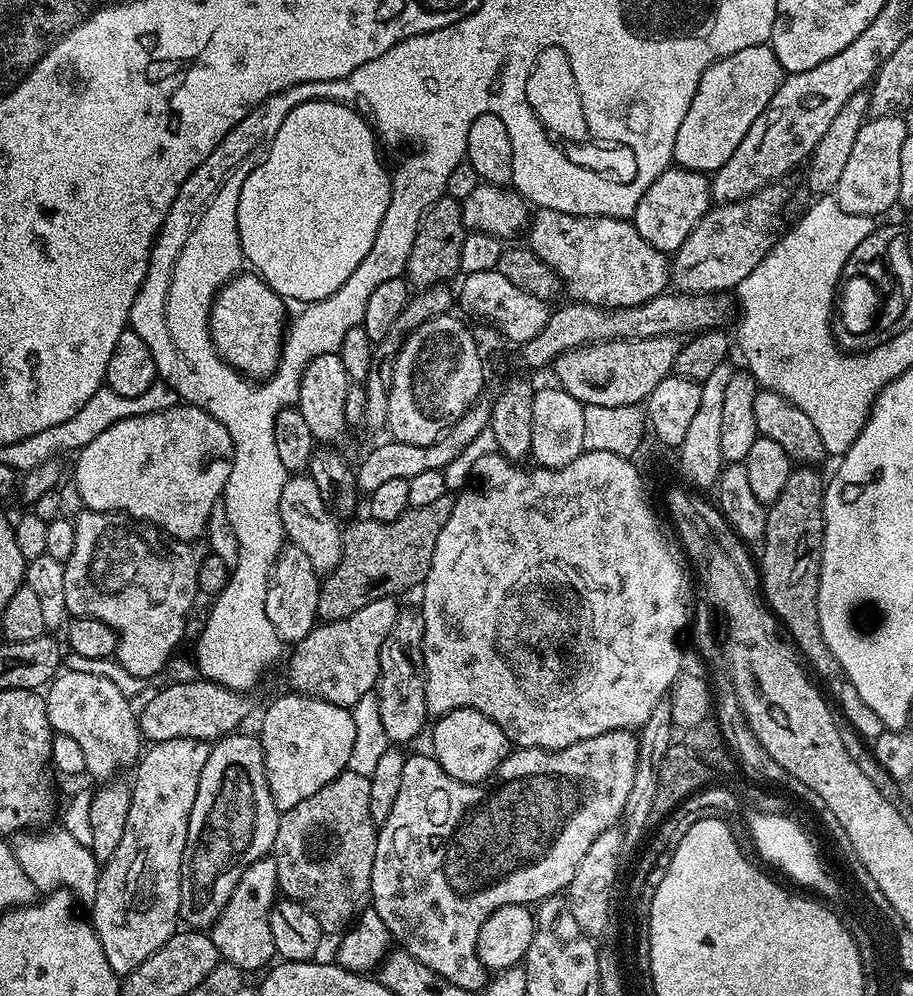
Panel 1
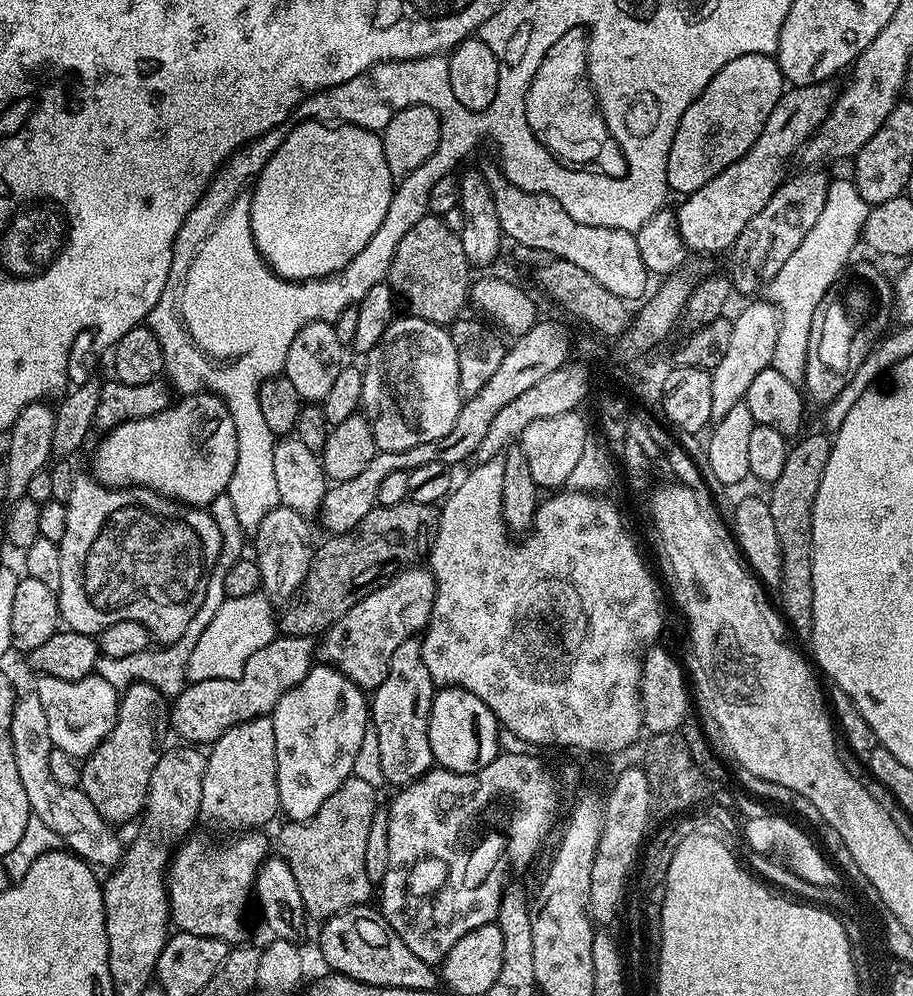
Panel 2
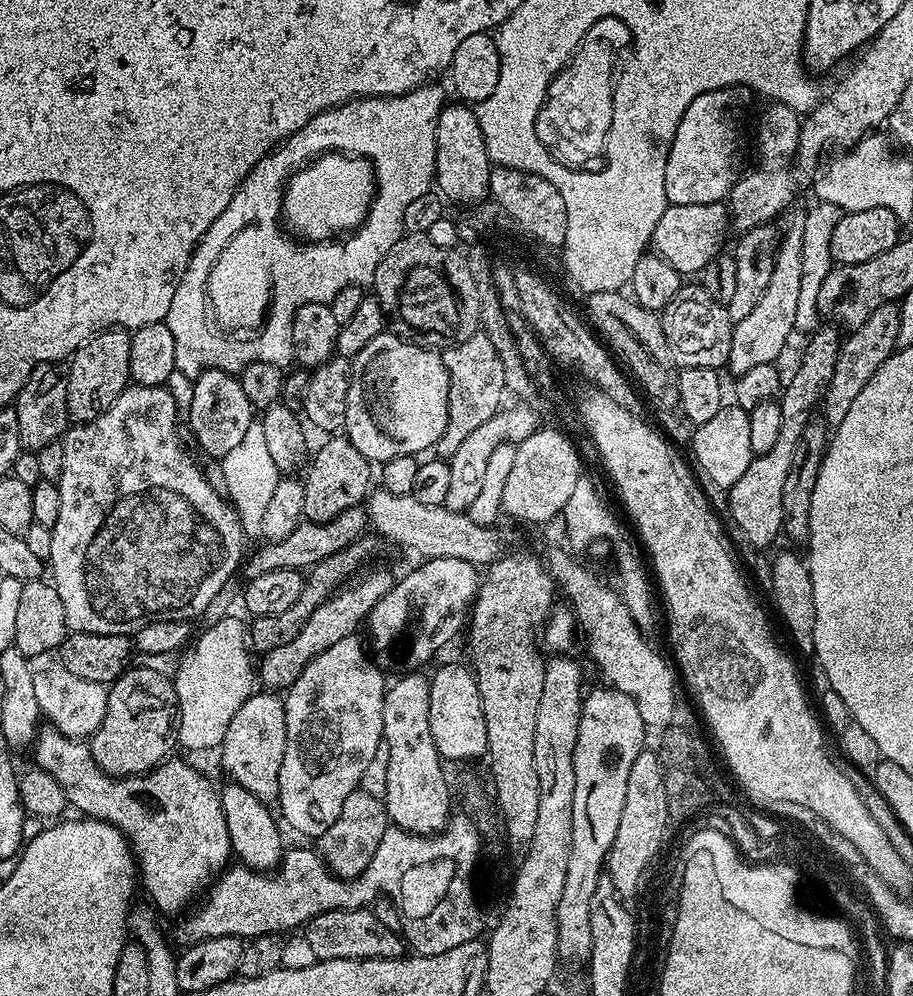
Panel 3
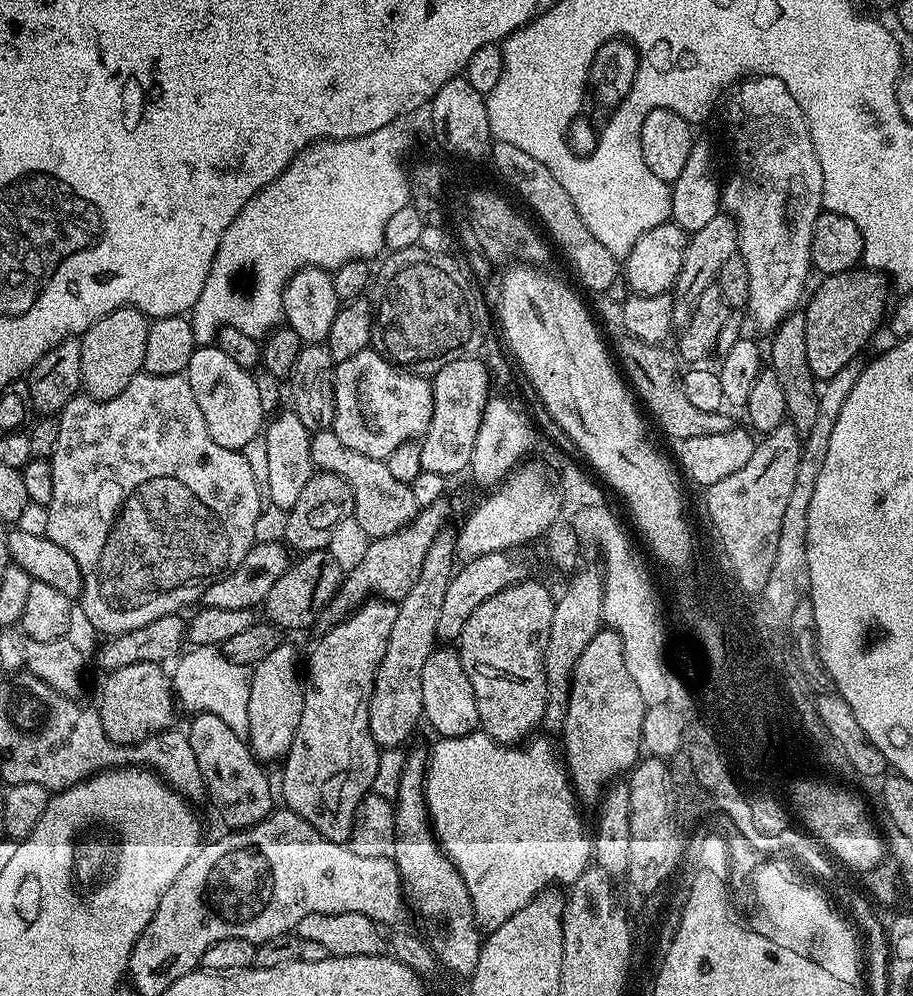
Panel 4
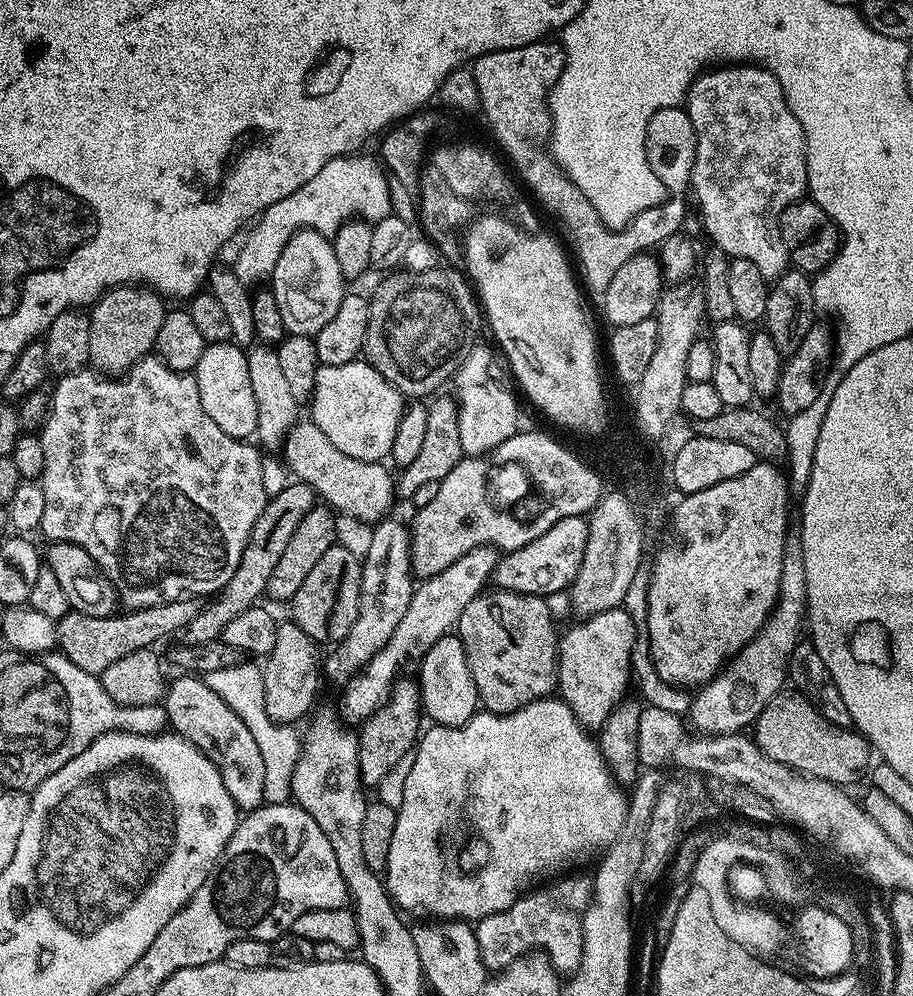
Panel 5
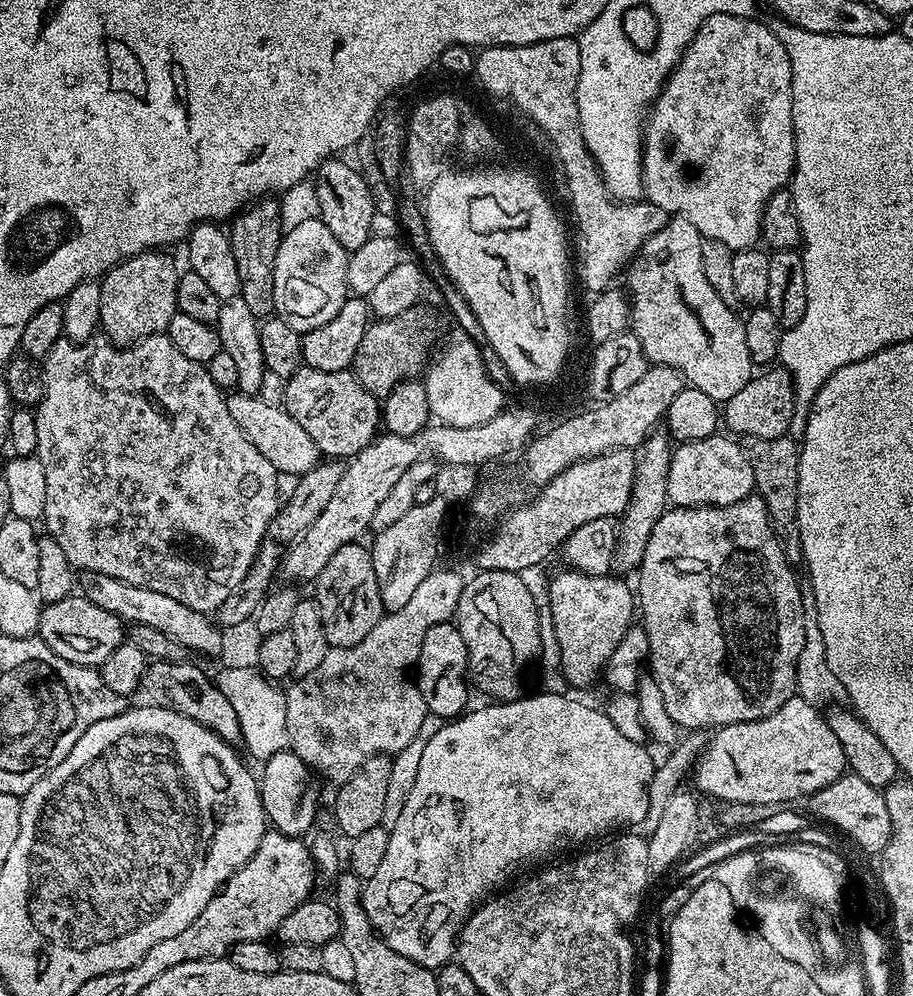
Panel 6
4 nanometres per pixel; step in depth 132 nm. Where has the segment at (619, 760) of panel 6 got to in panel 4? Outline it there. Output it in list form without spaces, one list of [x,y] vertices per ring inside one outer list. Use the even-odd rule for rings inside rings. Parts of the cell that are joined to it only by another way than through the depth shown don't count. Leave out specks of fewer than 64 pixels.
[[[477,730],[465,736],[446,736],[437,739],[435,741],[437,744],[430,748],[428,771],[424,773],[424,797],[428,807],[428,819],[432,821],[432,830],[436,833],[436,839],[439,840],[444,855],[462,874],[472,899],[472,909],[476,912],[476,926],[485,933],[498,930],[498,926],[502,926],[502,922],[506,922],[506,918],[514,918],[514,914],[518,914],[518,910],[522,910],[522,906],[529,904],[545,886],[553,885],[555,882],[564,886],[572,885],[582,873],[589,871],[594,860],[592,850],[594,836],[589,825],[587,828],[583,818],[580,817],[579,810],[581,811],[581,809],[578,807],[576,789],[572,787],[567,767],[558,755],[557,745],[555,748],[548,740],[536,739],[529,739],[519,746],[509,746],[500,744],[482,730]]]

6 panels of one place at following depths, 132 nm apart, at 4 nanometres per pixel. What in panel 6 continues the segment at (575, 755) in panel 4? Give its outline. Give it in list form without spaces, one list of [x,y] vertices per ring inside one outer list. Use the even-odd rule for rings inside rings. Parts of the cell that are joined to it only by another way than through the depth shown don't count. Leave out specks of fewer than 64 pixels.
[[[563,570],[548,584],[548,600],[546,607],[550,610],[554,622],[556,635],[556,651],[560,658],[559,671],[576,688],[588,688],[595,680],[601,679],[604,664],[614,654],[614,646],[622,640],[628,628],[633,627],[634,613],[638,604],[634,599],[634,592],[627,588],[620,580],[615,580],[615,575],[591,576],[585,572]]]

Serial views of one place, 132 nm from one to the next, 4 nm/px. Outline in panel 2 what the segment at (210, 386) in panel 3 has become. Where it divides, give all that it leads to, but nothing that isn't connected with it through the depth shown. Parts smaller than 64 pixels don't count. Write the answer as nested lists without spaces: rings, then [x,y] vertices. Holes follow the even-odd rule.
[[[197,392],[195,394],[185,395],[183,398],[177,399],[166,410],[162,410],[153,416],[143,416],[137,420],[122,420],[115,428],[109,429],[103,433],[104,441],[96,448],[96,453],[92,456],[91,475],[100,484],[105,484],[108,488],[148,488],[152,492],[158,493],[159,496],[168,496],[172,500],[178,501],[180,504],[189,506],[208,506],[214,502],[223,492],[228,491],[230,486],[230,478],[234,474],[234,466],[238,462],[238,438],[234,430],[234,418],[230,414],[228,404],[221,396],[215,396],[212,392]]]

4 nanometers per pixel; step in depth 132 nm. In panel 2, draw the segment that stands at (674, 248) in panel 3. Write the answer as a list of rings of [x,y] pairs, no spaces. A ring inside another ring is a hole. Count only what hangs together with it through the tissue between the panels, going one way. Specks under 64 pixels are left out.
[[[831,83],[789,87],[778,106],[770,110],[758,142],[738,162],[726,166],[722,174],[710,178],[706,186],[698,191],[685,195],[680,209],[675,209],[676,225],[682,242],[689,253],[724,252],[731,249],[735,240],[745,229],[746,224],[768,202],[777,187],[786,179],[784,171],[788,168],[788,159],[795,157],[817,128],[828,116],[834,99]]]

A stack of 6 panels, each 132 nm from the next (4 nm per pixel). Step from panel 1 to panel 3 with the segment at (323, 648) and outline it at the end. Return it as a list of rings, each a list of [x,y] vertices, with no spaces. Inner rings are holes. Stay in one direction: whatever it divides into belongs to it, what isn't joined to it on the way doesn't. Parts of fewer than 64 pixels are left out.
[[[462,558],[425,559],[417,564],[420,565],[413,572],[406,573],[401,580],[399,577],[393,583],[390,591],[373,606],[372,613],[366,621],[370,652],[377,666],[382,670],[393,668],[396,674],[403,673],[405,670],[423,669],[423,664],[430,663],[432,655],[439,648],[446,647],[459,632],[461,635],[470,616],[470,605],[476,599],[476,592],[480,589],[482,579],[477,565],[466,562]]]

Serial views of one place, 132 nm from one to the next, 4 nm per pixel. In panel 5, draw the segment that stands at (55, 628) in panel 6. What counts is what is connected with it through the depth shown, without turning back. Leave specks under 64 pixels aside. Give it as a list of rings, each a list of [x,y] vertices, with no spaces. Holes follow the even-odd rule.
[[[199,599],[171,600],[165,604],[155,604],[149,608],[134,608],[110,616],[91,616],[81,612],[68,611],[56,621],[56,643],[67,660],[74,662],[82,670],[99,674],[118,658],[134,654],[134,650],[152,648],[167,636],[183,633],[202,607]]]

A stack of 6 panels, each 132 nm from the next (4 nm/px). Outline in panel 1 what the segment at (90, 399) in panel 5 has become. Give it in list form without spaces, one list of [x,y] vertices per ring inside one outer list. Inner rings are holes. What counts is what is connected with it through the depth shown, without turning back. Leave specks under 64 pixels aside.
[[[87,510],[80,513],[74,521],[76,533],[74,534],[74,554],[64,563],[64,573],[66,574],[66,606],[73,617],[89,616],[98,618],[98,622],[106,622],[116,631],[116,664],[124,667],[132,676],[145,678],[145,676],[156,676],[168,664],[168,659],[172,656],[172,651],[180,644],[180,639],[184,636],[184,627],[188,624],[188,611],[192,608],[192,603],[198,597],[198,566],[200,556],[195,552],[193,545],[186,540],[176,540],[172,536],[167,536],[153,524],[145,524],[142,520],[136,520],[133,516],[127,516],[125,512],[89,512]]]

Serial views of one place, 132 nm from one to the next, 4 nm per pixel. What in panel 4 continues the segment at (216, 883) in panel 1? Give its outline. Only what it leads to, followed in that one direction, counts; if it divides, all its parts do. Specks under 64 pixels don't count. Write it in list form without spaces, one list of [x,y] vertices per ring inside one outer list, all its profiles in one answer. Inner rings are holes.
[[[288,642],[280,643],[267,658],[262,658],[262,662],[251,669],[248,685],[248,746],[260,762],[279,761],[287,756],[298,730],[298,722],[302,722],[306,684],[302,679],[301,665],[300,668],[296,665],[295,646]]]

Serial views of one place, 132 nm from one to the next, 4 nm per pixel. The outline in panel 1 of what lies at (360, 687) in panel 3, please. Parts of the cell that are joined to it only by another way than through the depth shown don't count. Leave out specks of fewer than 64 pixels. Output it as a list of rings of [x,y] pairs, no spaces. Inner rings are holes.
[[[287,695],[265,710],[258,729],[270,794],[281,814],[338,778],[347,769],[350,750],[354,750],[354,718],[349,709],[322,698]]]

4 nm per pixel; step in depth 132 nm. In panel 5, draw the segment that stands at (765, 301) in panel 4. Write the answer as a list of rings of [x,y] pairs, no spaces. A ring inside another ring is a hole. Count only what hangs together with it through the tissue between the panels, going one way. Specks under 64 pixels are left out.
[[[716,66],[701,71],[688,87],[686,109],[697,136],[690,196],[696,199],[695,211],[711,243],[732,258],[746,258],[758,266],[769,282],[787,272],[790,261],[780,233],[780,215],[786,206],[801,199],[808,191],[804,131],[784,100],[784,91],[770,74],[759,66]]]

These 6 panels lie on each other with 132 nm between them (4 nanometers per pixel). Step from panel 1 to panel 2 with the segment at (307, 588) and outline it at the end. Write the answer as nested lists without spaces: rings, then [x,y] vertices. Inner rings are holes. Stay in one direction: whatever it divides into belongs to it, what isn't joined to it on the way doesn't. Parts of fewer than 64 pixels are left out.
[[[278,506],[266,514],[254,530],[256,553],[254,559],[260,571],[262,591],[273,605],[284,606],[300,591],[312,565],[313,545],[308,545],[309,521],[296,510]]]

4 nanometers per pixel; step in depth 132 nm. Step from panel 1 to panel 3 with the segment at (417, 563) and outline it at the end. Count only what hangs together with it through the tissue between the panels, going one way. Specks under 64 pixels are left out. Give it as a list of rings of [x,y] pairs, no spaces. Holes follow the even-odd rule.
[[[365,534],[350,546],[338,550],[338,554],[330,554],[330,558],[315,564],[307,573],[302,586],[302,594],[298,594],[298,602],[294,602],[290,610],[286,610],[281,616],[255,617],[251,621],[252,624],[247,625],[246,635],[251,651],[263,654],[270,650],[278,650],[278,646],[286,646],[286,642],[294,642],[294,638],[298,638],[298,630],[302,630],[302,626],[314,614],[314,610],[318,610],[322,602],[326,602],[337,590],[349,583],[369,563],[367,560],[379,550],[380,544],[382,545],[381,537],[375,534]]]

